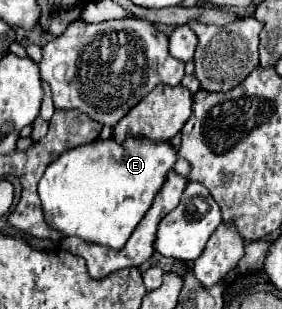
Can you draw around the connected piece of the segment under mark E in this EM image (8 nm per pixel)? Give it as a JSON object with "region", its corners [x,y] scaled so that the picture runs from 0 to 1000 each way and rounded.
{"region":[[[401,447],[337,453],[323,466],[238,485],[167,537],[138,589],[138,641],[152,660],[160,712],[230,764],[280,764],[323,790],[358,790],[422,809],[436,803],[450,764],[465,764],[493,712],[514,699],[521,673],[535,673],[543,641],[571,615],[592,557],[613,544],[621,518],[628,492],[606,479],[599,460],[535,460],[493,447],[457,447],[436,466],[415,466]]]}

